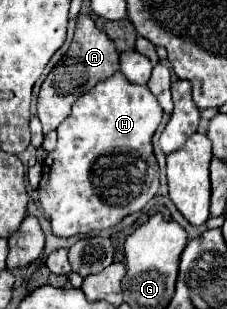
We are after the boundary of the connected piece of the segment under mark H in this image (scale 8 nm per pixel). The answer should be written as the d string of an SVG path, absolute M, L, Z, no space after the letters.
M122 72L98 82L88 94L74 102L70 116L58 126L58 146L44 158L40 180L40 204L58 236L88 234L118 224L132 212L142 210L158 192L158 162L152 150L152 136L162 120L162 108L148 86L132 84Z

